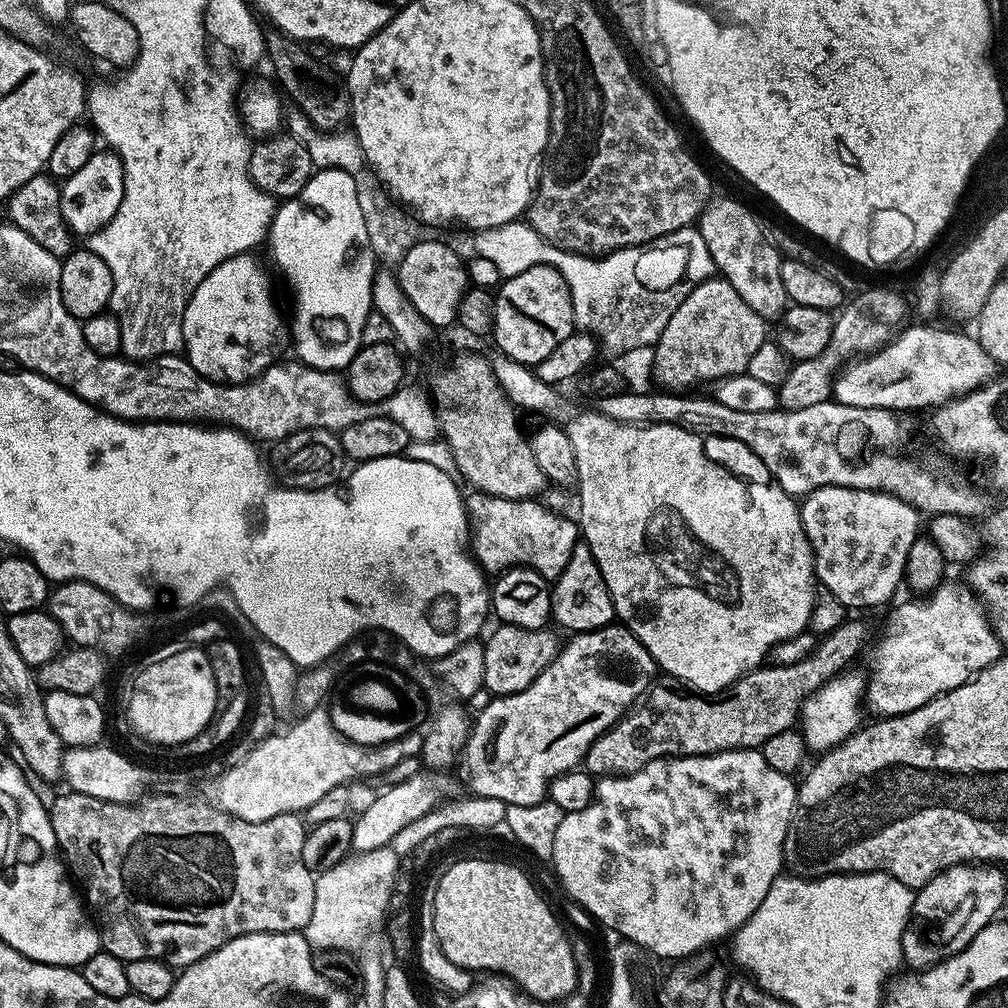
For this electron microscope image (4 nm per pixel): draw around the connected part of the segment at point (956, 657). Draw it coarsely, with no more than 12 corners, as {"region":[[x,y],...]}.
{"region":[[963,583],[900,604],[872,648],[866,704],[918,710],[1002,655]]}

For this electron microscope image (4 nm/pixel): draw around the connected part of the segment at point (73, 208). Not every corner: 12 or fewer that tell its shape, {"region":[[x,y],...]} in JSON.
{"region":[[97,150],[60,190],[62,218],[87,238],[118,210],[124,164]]}

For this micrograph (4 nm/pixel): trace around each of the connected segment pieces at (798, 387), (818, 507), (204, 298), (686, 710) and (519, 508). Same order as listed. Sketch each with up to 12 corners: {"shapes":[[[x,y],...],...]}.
{"shapes":[[[872,288],[839,309],[826,350],[778,386],[793,412],[833,399],[853,358],[905,327],[898,293]],[[888,492],[803,497],[819,587],[845,609],[901,587],[921,513]],[[255,255],[194,290],[183,355],[217,384],[246,384],[290,336]],[[848,618],[794,665],[722,692],[653,687],[582,761],[629,776],[664,756],[759,749],[859,654]],[[473,491],[470,552],[488,574],[533,568],[554,582],[578,524]]]}

